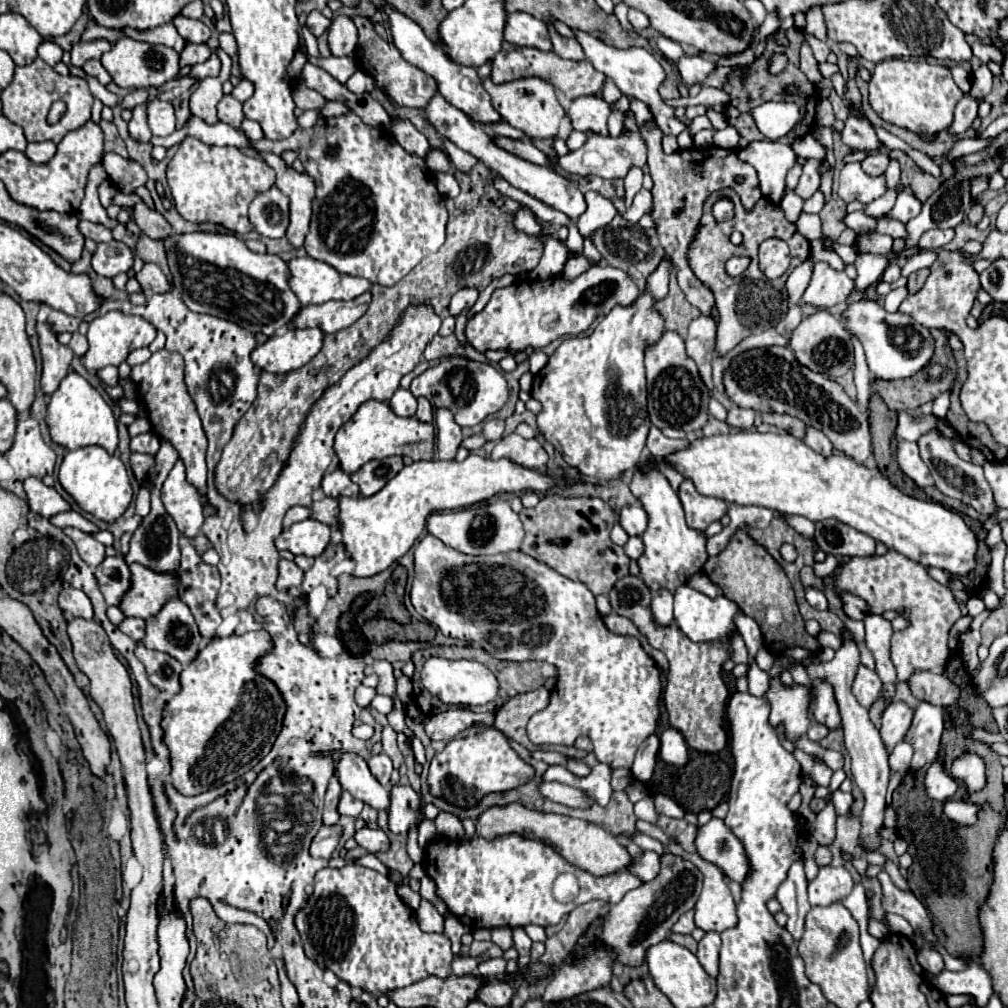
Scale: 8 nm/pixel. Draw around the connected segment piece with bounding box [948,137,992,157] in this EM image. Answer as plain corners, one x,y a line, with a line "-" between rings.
958,139
952,149
948,151
948,157
960,157
960,155
968,155
968,153
976,153
982,151
992,139

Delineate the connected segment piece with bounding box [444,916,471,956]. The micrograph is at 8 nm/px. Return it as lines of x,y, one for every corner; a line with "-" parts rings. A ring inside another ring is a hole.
455,916
445,918
444,935
450,939
452,943
452,953
457,956
460,953
462,935
471,932
471,929
464,925
460,919

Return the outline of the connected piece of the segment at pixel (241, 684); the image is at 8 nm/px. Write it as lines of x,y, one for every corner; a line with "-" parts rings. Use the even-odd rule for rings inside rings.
264,631
214,637
182,671
182,689
164,709
164,743
170,749
170,781
182,795
200,795
248,773
266,757
282,729
286,703
278,687
256,671
256,661
270,653
272,637

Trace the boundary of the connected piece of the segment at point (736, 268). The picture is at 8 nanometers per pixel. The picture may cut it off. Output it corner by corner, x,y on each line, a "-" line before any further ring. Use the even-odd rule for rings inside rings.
732,257
732,259
726,263
726,271
728,271
730,275
738,275
738,273
742,273
742,269
746,269
748,263
750,263
750,259
746,259
746,257

